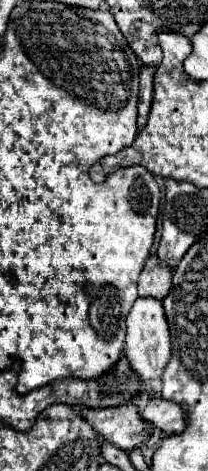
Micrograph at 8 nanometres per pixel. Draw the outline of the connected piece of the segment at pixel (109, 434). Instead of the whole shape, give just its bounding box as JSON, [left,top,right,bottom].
[81,405,147,451]

